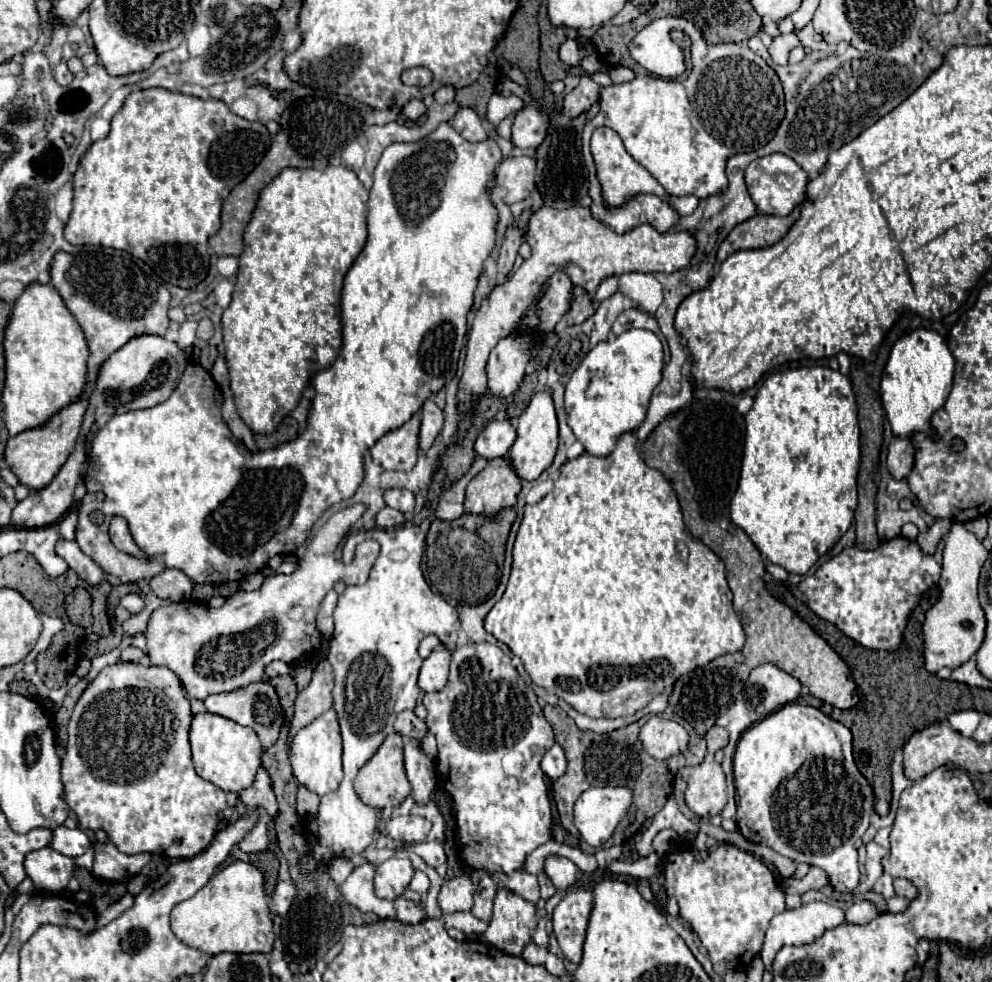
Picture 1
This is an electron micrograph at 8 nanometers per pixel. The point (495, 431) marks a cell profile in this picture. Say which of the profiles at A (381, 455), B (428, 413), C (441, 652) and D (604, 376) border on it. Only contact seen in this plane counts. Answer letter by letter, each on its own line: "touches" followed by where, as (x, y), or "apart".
A: apart
B: apart
C: apart
D: apart

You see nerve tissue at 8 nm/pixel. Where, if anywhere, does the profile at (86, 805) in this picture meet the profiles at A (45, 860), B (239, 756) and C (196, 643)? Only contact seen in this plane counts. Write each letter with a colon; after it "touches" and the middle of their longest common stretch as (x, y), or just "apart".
A: apart
B: touches (193, 762)
C: touches (176, 676)

